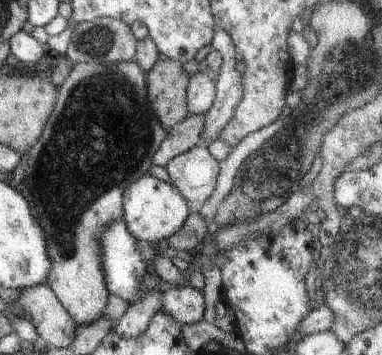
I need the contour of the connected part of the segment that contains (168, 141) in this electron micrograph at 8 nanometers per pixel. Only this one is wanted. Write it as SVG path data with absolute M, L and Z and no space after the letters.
M189 114L185 120L178 122L165 132L164 140L152 156L151 165L165 167L178 154L193 148L202 134L203 114Z

